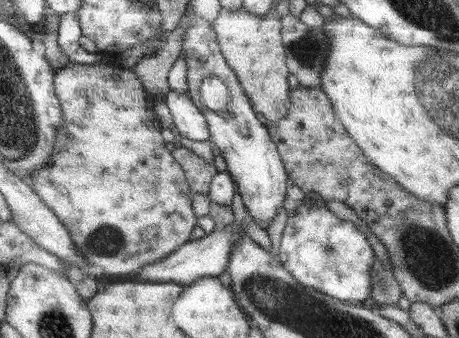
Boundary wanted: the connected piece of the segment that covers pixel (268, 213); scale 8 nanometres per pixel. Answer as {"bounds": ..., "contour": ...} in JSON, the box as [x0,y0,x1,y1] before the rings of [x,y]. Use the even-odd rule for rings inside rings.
{"bounds":[182,18,289,226],"contour":[[[190,18],[190,24],[184,28],[182,50],[187,62],[189,96],[206,115],[211,130],[210,141],[219,148],[220,155],[226,160],[226,171],[235,182],[251,218],[259,226],[267,226],[283,206],[289,180],[273,136],[269,136],[267,128],[257,120],[249,96],[245,96],[238,76],[218,45],[211,22]]]}

